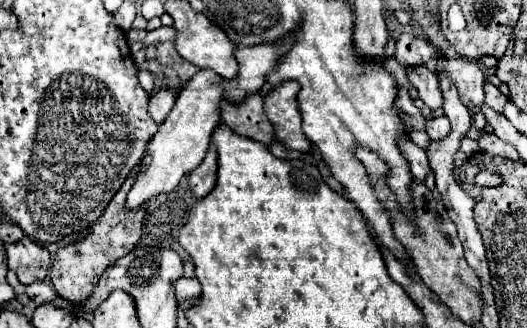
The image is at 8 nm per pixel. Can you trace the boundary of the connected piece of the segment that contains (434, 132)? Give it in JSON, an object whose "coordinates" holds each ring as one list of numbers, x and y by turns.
{"coordinates":[[445,115,427,121,427,133,429,133,429,137,431,137,433,141,445,139,445,137,449,135,449,131,451,131,451,125,449,125,449,119,447,119]]}

